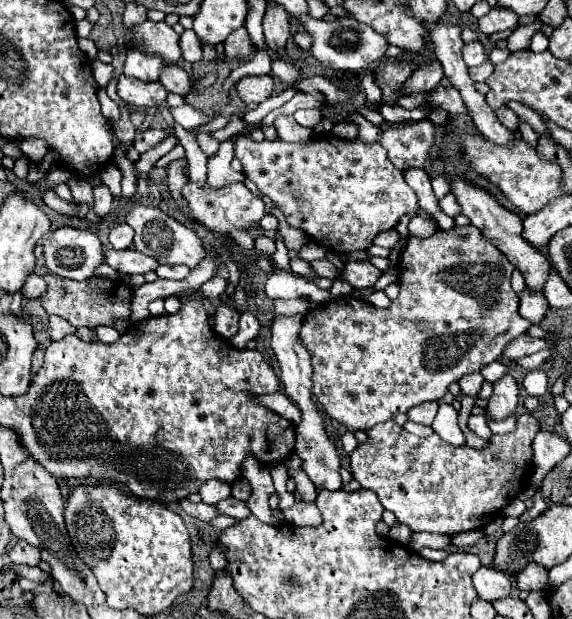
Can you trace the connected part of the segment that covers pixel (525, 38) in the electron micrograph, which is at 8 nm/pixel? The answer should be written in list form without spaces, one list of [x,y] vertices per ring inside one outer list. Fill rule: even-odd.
[[[540,22],[532,24],[532,26],[520,26],[516,32],[512,32],[512,36],[508,38],[508,50],[516,52],[516,50],[526,50],[530,46],[530,38],[536,30],[540,30]]]

